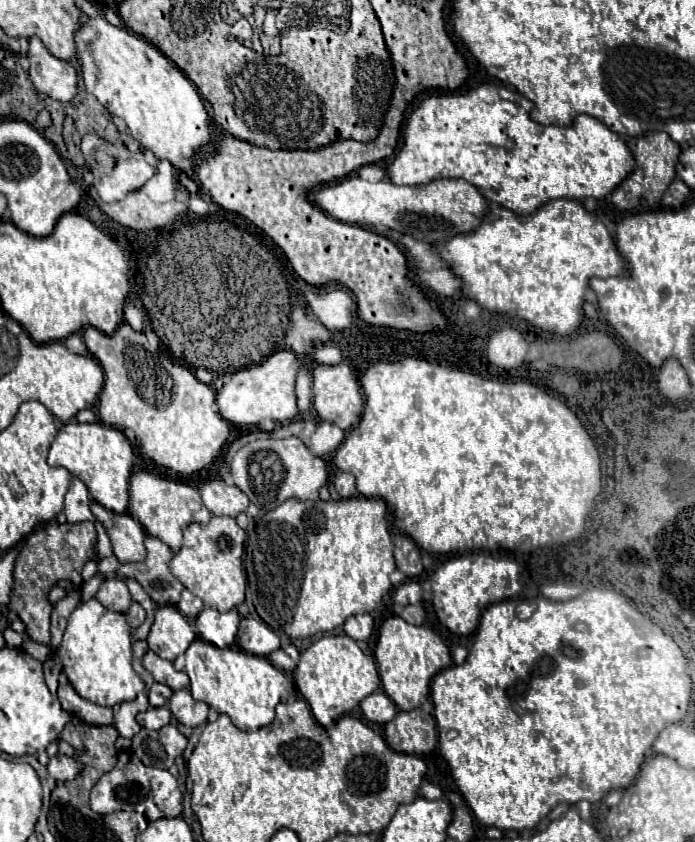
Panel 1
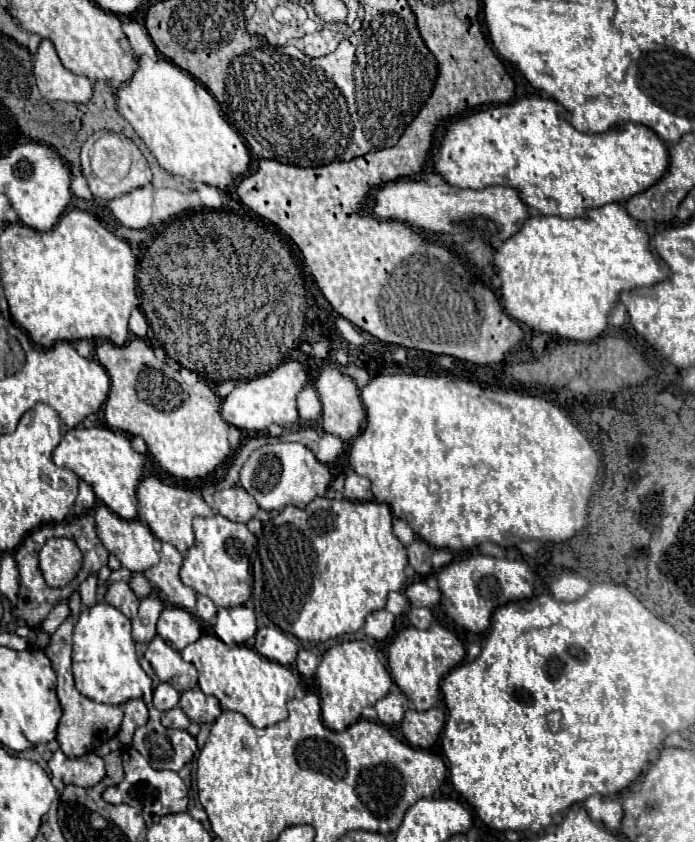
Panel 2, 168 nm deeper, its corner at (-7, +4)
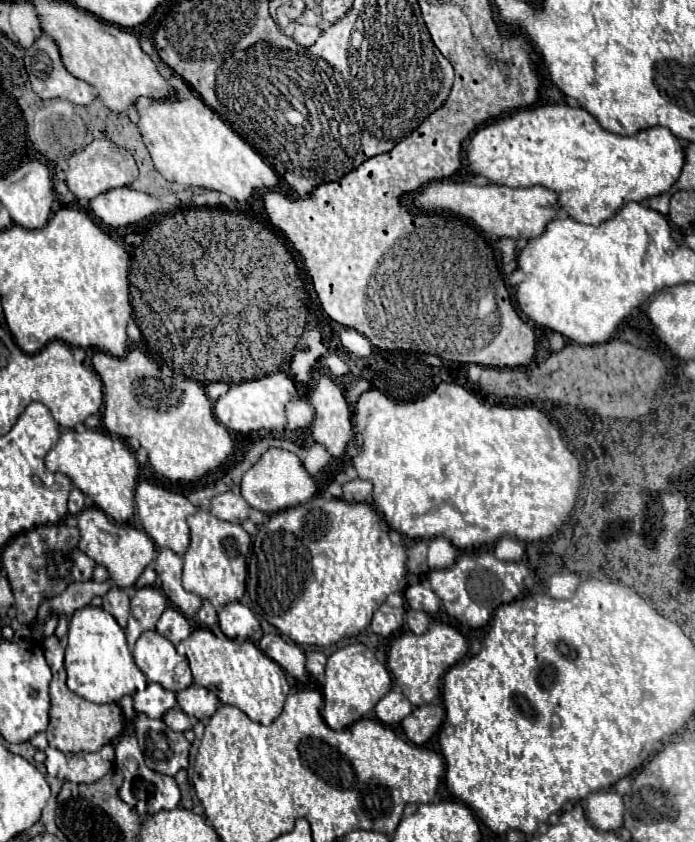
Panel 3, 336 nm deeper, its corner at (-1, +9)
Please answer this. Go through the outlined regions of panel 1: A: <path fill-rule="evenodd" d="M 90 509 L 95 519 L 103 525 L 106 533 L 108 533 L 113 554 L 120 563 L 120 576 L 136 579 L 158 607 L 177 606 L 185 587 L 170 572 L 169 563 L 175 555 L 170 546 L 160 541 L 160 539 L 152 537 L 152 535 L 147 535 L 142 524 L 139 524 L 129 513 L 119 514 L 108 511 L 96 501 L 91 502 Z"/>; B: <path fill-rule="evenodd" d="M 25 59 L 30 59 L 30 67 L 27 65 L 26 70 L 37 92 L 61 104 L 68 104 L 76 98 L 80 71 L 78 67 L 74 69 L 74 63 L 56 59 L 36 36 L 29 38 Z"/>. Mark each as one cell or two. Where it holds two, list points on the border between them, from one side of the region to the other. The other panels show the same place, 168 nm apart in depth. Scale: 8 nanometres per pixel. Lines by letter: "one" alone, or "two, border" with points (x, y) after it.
A: two, border (147, 535), (143, 541), (146, 551), (145, 558), (120, 564)
B: one

